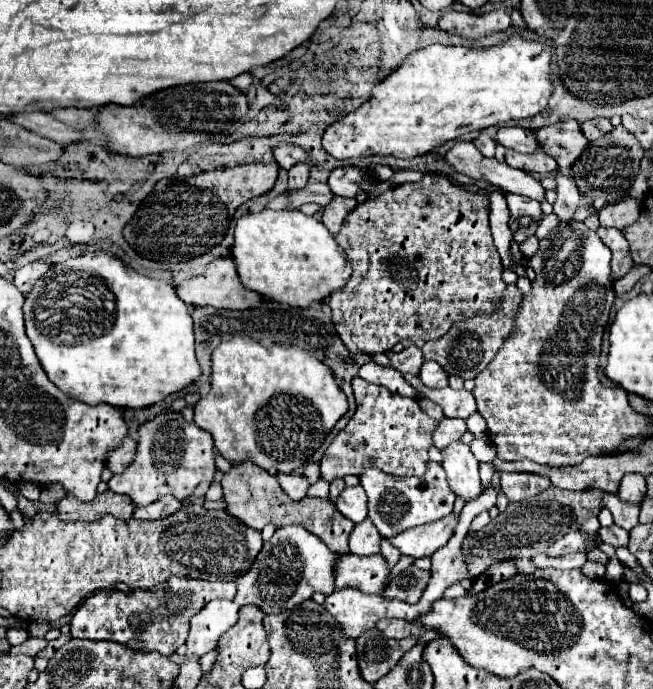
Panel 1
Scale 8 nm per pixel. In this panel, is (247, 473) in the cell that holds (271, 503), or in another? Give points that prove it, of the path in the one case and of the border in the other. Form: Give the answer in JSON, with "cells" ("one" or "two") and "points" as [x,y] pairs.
{"cells":"one","points":[[265,497]]}

